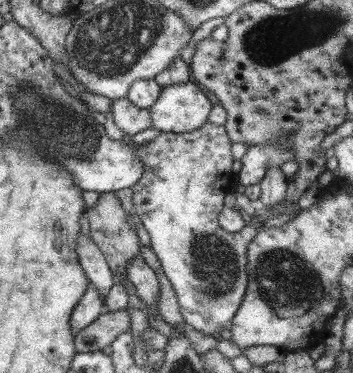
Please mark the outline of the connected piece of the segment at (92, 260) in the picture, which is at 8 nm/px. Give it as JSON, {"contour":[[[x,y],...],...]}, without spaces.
{"contour":[[[80,234],[80,238],[77,240],[76,250],[80,257],[80,264],[90,283],[99,292],[103,303],[106,303],[110,289],[115,282],[115,277],[111,268],[107,265],[105,256],[92,242],[92,239],[83,234]]]}

